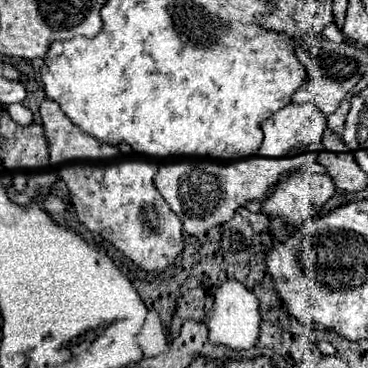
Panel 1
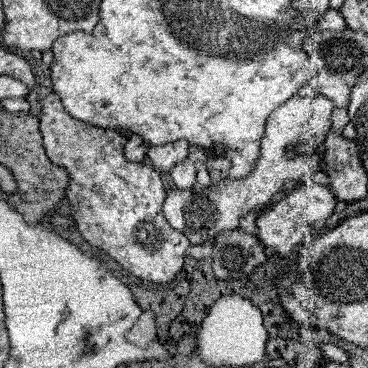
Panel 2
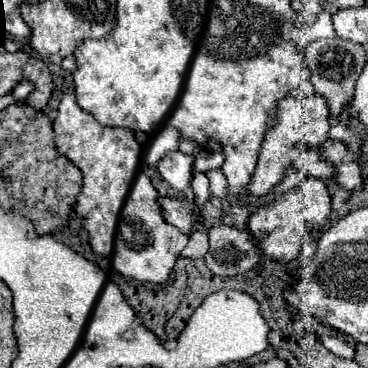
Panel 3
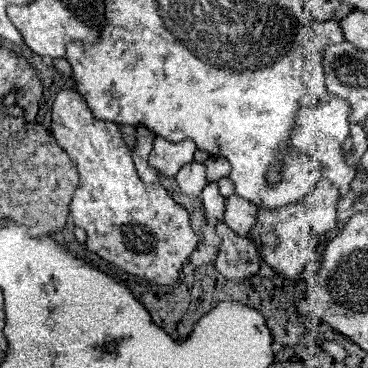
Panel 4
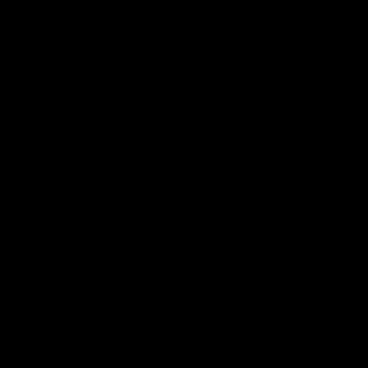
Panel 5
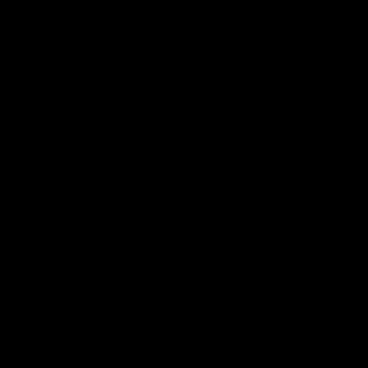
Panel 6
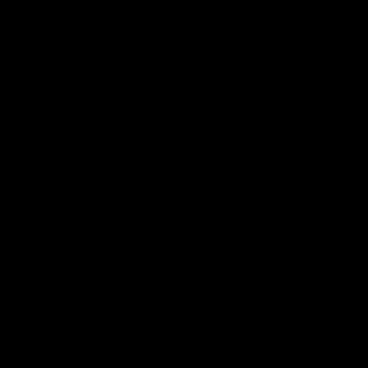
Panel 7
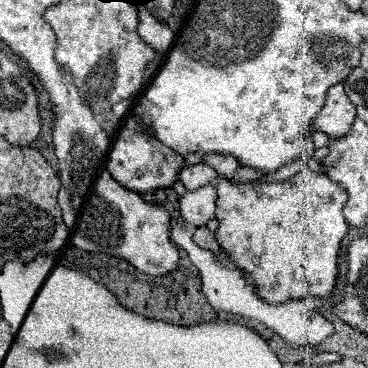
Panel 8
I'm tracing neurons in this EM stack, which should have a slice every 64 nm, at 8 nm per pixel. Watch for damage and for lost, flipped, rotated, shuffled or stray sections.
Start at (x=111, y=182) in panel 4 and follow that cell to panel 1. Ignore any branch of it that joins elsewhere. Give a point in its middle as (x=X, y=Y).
(x=111, y=177)

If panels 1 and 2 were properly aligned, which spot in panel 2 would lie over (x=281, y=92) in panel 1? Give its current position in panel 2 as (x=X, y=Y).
(x=282, y=86)

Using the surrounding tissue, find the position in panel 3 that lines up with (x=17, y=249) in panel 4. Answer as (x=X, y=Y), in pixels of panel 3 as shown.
(x=20, y=253)

